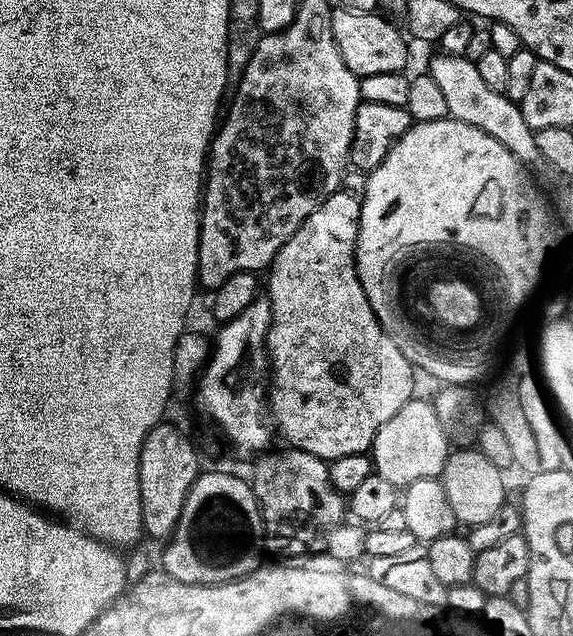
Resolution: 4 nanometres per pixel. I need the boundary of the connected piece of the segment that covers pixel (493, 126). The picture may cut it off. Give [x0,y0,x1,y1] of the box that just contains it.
[429,53,539,165]

